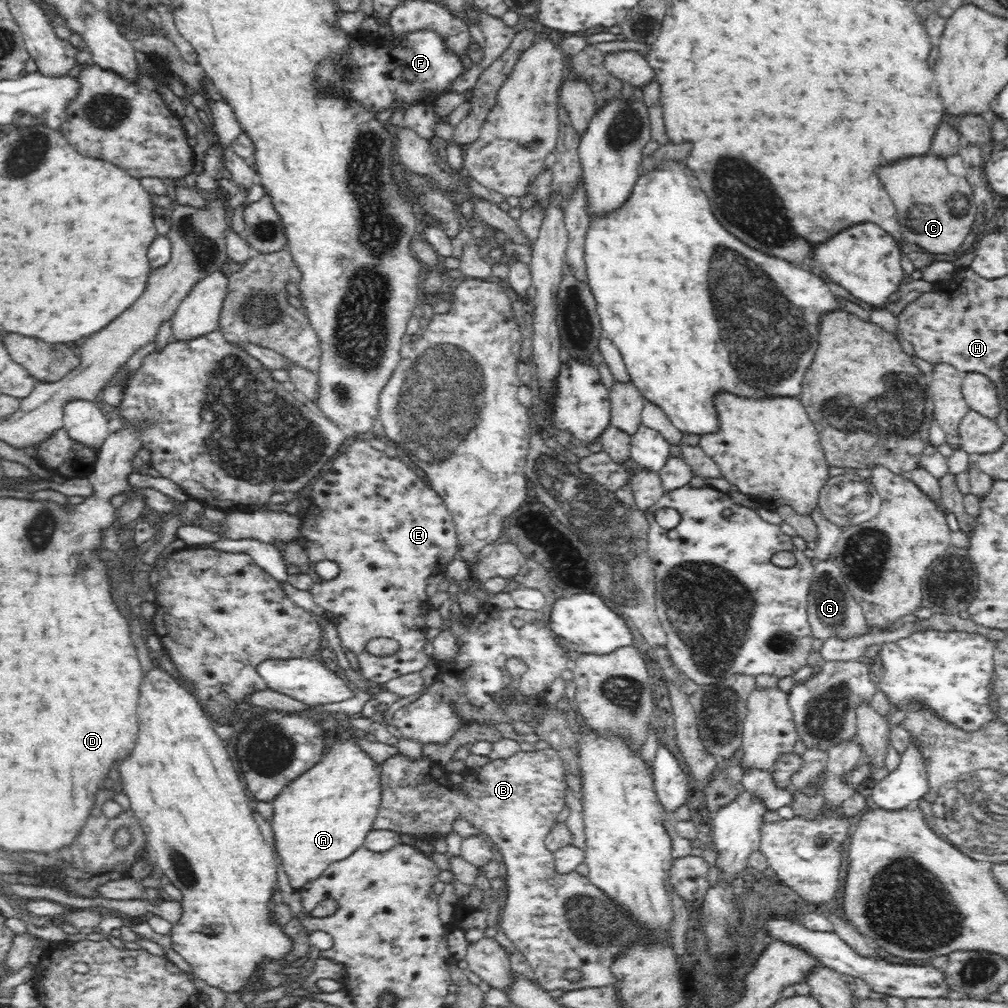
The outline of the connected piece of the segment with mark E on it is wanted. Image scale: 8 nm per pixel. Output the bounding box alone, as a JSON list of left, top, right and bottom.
[299,439,458,685]

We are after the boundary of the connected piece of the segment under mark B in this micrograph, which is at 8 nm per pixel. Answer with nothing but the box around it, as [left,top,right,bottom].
[373,747,654,990]

